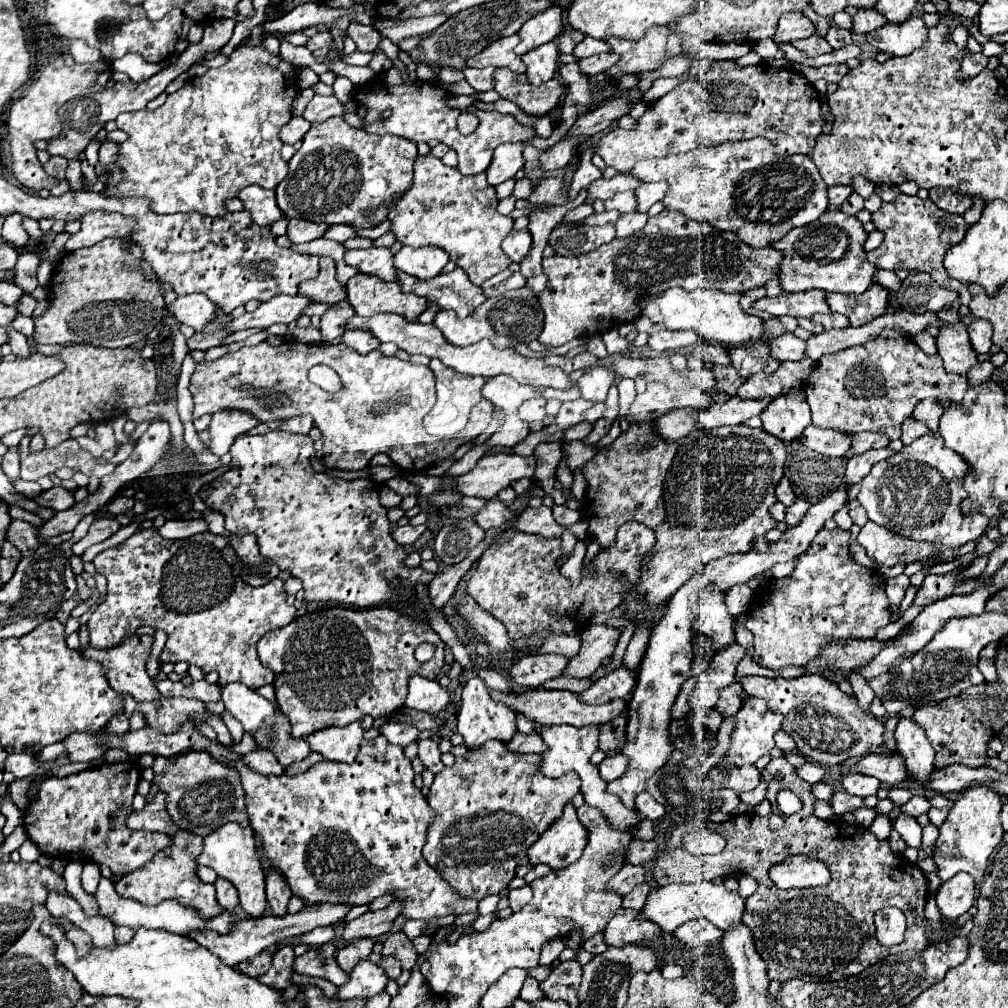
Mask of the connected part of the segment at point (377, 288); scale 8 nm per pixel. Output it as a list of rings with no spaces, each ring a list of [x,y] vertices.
[[[359,273],[347,281],[347,301],[361,317],[383,311],[403,315],[409,321],[415,321],[429,305],[429,301],[421,299],[419,295],[403,293],[397,281],[385,283],[383,279],[377,279],[377,275]]]

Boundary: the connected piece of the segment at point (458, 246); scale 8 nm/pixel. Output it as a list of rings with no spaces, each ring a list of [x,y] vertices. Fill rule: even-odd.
[[[429,153],[417,159],[413,187],[395,203],[395,209],[389,211],[391,231],[395,231],[397,241],[403,245],[435,245],[445,249],[451,261],[465,269],[471,283],[481,285],[511,263],[501,251],[501,241],[511,233],[513,217],[497,213],[497,203],[499,197],[487,183],[485,173],[461,175],[457,167],[447,167]]]

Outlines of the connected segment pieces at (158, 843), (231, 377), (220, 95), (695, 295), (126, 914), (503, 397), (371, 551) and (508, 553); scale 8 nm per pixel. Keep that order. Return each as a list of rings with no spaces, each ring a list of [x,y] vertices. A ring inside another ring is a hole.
[[[123,761],[105,763],[63,779],[47,779],[23,811],[23,829],[39,851],[51,859],[107,865],[117,877],[127,875],[129,871],[143,867],[143,863],[151,861],[157,851],[173,843],[173,835],[169,833],[127,829],[125,819],[131,813],[131,803],[141,779],[139,775],[135,761]]]
[[[267,341],[255,345],[255,347],[241,347],[239,351],[235,353],[227,353],[225,357],[217,359],[217,361],[201,361],[199,363],[199,379],[193,379],[191,381],[191,393],[193,393],[193,399],[195,399],[195,411],[193,411],[193,419],[199,419],[201,415],[213,415],[217,411],[223,411],[223,409],[237,409],[237,411],[245,411],[249,415],[255,415],[261,423],[265,421],[275,421],[275,419],[287,419],[291,415],[299,415],[299,413],[309,413],[315,421],[315,427],[319,427],[319,431],[325,435],[325,455],[323,455],[323,463],[325,467],[329,469],[341,469],[341,471],[359,471],[359,469],[365,469],[371,461],[371,457],[375,453],[385,453],[391,457],[391,461],[395,465],[399,465],[401,469],[407,469],[407,471],[425,471],[429,465],[437,463],[437,461],[443,461],[447,457],[453,455],[453,451],[465,443],[465,439],[445,439],[441,441],[439,437],[433,437],[429,435],[427,431],[423,431],[423,417],[433,409],[435,405],[435,377],[433,377],[433,371],[429,367],[423,367],[423,365],[413,365],[409,361],[401,361],[399,357],[385,357],[379,349],[367,353],[367,355],[361,355],[341,343],[337,345],[305,345],[305,343],[297,343],[297,341],[283,341],[281,345],[269,345]],[[313,365],[327,365],[327,367],[333,367],[337,371],[337,375],[341,377],[341,389],[337,393],[327,393],[323,389],[319,389],[317,385],[313,385],[309,379],[307,379],[307,371],[313,367]]]
[[[255,45],[255,47],[237,47],[225,65],[217,67],[217,69],[209,69],[205,75],[201,77],[193,77],[189,79],[179,91],[167,95],[167,101],[157,107],[155,111],[149,109],[141,109],[135,113],[121,113],[117,117],[117,127],[121,131],[125,131],[129,135],[129,139],[125,143],[121,143],[119,147],[119,155],[117,155],[117,165],[123,173],[123,181],[117,187],[105,187],[101,191],[103,197],[117,197],[117,199],[129,199],[129,197],[145,197],[149,199],[149,209],[157,211],[157,213],[201,213],[201,215],[211,215],[211,217],[221,217],[227,213],[225,201],[237,197],[237,191],[241,191],[247,185],[259,185],[263,189],[275,189],[287,175],[287,163],[281,159],[279,149],[283,147],[281,139],[279,139],[279,131],[285,123],[289,123],[289,119],[293,117],[291,113],[291,105],[297,97],[297,67],[293,67],[291,63],[287,63],[281,55],[269,53],[265,49],[265,45]]]
[[[673,287],[673,289],[663,291],[657,297],[641,299],[641,313],[651,317],[655,323],[665,325],[671,331],[693,329],[705,341],[713,345],[721,343],[725,347],[733,347],[733,345],[745,345],[751,341],[759,341],[765,331],[763,319],[745,313],[739,305],[739,299],[741,299],[739,293],[723,293],[717,289],[685,291],[681,287]]]
[[[103,879],[99,882],[99,887],[95,891],[95,901],[97,901],[97,915],[109,919],[115,927],[153,927],[153,929],[165,929],[169,933],[177,933],[177,935],[187,935],[191,931],[217,931],[217,933],[229,933],[233,923],[235,923],[235,915],[231,911],[221,911],[219,915],[211,917],[211,919],[203,919],[197,911],[193,911],[193,907],[181,907],[181,903],[177,903],[175,899],[165,899],[159,905],[145,905],[145,903],[137,903],[135,899],[125,899],[121,895],[117,895],[113,881],[111,879]]]
[[[497,375],[487,379],[485,387],[481,389],[483,397],[489,399],[495,407],[501,407],[507,411],[508,417],[514,417],[517,407],[533,397],[541,397],[545,387],[533,387],[533,385],[521,385],[515,379],[509,379],[505,375]]]
[[[269,431],[265,435],[239,435],[239,439],[231,445],[231,455],[233,455],[233,463],[235,467],[229,469],[225,475],[221,475],[219,479],[215,479],[211,485],[215,487],[213,493],[201,493],[201,499],[205,499],[205,503],[223,513],[225,515],[225,529],[231,531],[231,533],[237,533],[237,535],[245,535],[245,533],[255,533],[257,535],[257,541],[259,541],[259,549],[261,549],[261,555],[273,559],[277,563],[277,567],[281,571],[289,571],[293,577],[301,579],[303,581],[303,589],[305,589],[305,601],[337,601],[345,607],[353,607],[353,609],[369,609],[369,607],[381,607],[381,605],[391,605],[393,601],[407,601],[409,597],[415,595],[415,585],[424,584],[428,585],[435,574],[425,573],[422,567],[415,567],[415,569],[409,569],[403,565],[403,561],[407,559],[407,551],[403,545],[395,543],[395,539],[391,537],[391,523],[387,519],[387,509],[379,503],[379,487],[369,481],[369,479],[355,479],[355,481],[345,481],[345,479],[337,479],[337,477],[329,477],[325,473],[317,473],[313,467],[311,467],[312,457],[315,456],[314,441],[308,435],[289,434],[285,431]],[[393,579],[403,579],[409,581],[413,587],[391,587],[391,581]]]
[[[635,521],[623,523],[617,531],[617,541],[613,547],[601,551],[589,567],[597,569],[595,579],[581,579],[579,585],[571,585],[561,573],[557,559],[561,557],[561,539],[545,539],[541,535],[521,533],[517,529],[507,529],[493,539],[493,545],[487,547],[477,561],[475,573],[467,583],[469,595],[493,617],[503,621],[513,639],[515,649],[535,649],[551,633],[585,629],[593,611],[611,611],[615,609],[623,595],[625,587],[639,577],[639,563],[643,555],[653,547],[655,533]],[[531,633],[539,633],[539,641],[525,643],[523,639]]]

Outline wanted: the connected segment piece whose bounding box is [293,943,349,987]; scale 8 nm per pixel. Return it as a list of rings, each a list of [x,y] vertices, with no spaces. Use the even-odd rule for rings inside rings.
[[[325,943],[323,947],[311,947],[305,955],[295,957],[293,969],[303,975],[323,977],[323,979],[335,983],[337,987],[341,987],[345,983],[345,979],[349,979],[349,975],[345,971],[341,971],[341,967],[335,961],[333,943]]]

